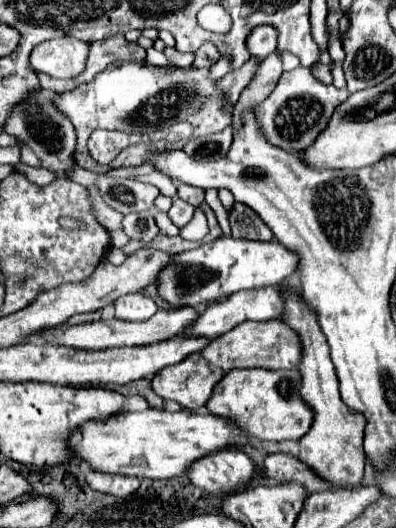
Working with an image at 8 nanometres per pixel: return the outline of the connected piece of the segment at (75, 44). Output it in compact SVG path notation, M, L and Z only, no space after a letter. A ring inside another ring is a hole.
M56 38L36 48L30 54L30 64L34 70L54 78L76 78L86 68L88 48L90 44L76 38Z

